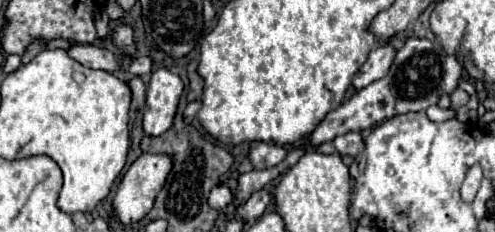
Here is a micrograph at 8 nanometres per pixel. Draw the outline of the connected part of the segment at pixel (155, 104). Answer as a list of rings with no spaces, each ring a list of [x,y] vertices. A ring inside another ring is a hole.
[[[166,67],[154,70],[146,90],[144,131],[148,135],[162,135],[172,125],[178,99],[182,95],[182,81]]]

